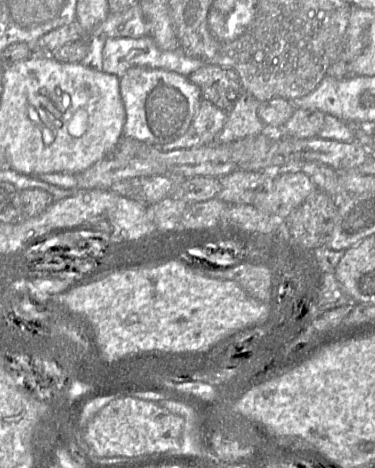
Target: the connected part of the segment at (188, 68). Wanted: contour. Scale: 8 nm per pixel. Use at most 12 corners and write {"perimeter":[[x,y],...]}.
{"perimeter":[[89,36],[86,62],[122,78],[132,67],[190,76],[204,66],[151,36]]}

